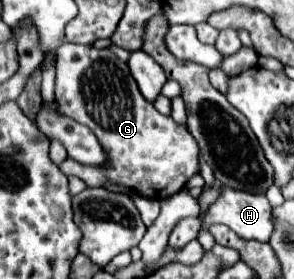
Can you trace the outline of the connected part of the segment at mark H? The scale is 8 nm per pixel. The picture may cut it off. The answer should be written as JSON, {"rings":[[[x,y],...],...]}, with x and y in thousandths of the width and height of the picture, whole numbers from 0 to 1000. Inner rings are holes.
{"rings":[[[731,656],[731,670],[745,670],[745,706],[711,735],[687,821],[711,824],[714,806],[728,799],[759,803],[786,814],[827,857],[867,857],[888,871],[915,871],[922,835],[929,835],[929,749],[922,749],[908,706],[840,692],[840,685],[806,685],[806,677],[765,670],[752,656]]]}

